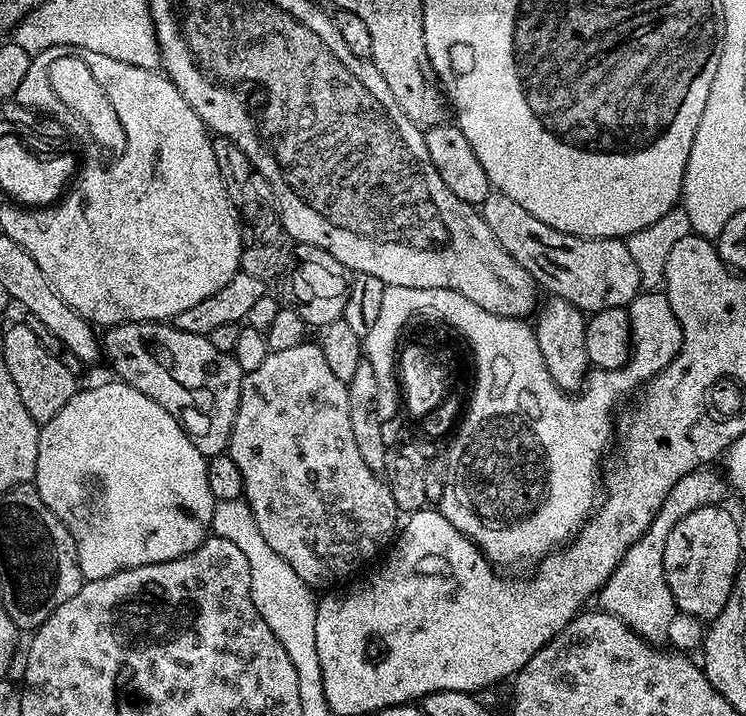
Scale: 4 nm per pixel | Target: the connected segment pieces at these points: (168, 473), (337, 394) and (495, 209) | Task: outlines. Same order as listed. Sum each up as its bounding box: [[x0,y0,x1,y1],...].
[[35,382,217,581],[226,342,398,590],[478,190,642,314]]

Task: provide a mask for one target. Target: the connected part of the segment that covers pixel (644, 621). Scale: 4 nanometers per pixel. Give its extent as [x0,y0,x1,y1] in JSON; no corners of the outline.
[598,469,728,644]

